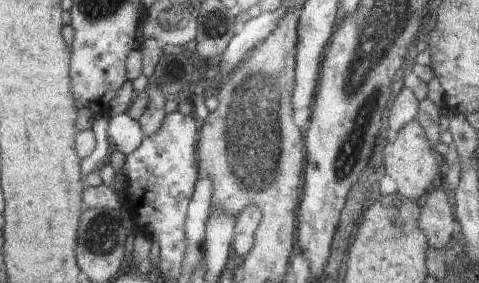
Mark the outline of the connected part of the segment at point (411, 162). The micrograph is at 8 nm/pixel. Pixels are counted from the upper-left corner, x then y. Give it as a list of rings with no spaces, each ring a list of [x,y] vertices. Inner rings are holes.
[[[415,119],[396,131],[395,140],[389,140],[383,149],[386,174],[397,184],[397,193],[417,200],[436,184],[443,183],[445,167],[441,156],[425,137],[425,131]]]

